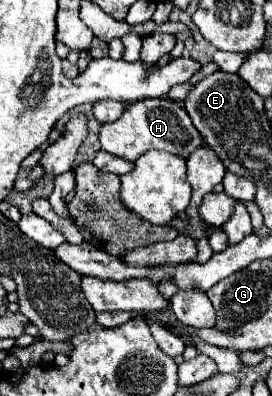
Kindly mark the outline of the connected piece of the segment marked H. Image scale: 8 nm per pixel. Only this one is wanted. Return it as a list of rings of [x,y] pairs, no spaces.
[[[159,97],[159,99],[143,99],[137,103],[131,103],[117,121],[101,125],[99,143],[101,143],[101,149],[113,155],[119,155],[127,161],[133,161],[149,149],[161,149],[173,155],[187,157],[203,143],[203,139],[181,105],[177,105],[167,97]]]

